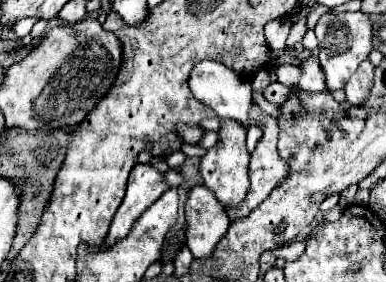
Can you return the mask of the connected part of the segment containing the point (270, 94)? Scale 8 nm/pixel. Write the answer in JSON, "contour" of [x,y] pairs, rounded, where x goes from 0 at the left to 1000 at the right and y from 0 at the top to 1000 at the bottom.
{"contour":[[[712,291],[712,298],[697,298],[692,312],[681,312],[681,340],[692,348],[692,362],[738,362],[738,333],[749,333],[749,312]]]}

